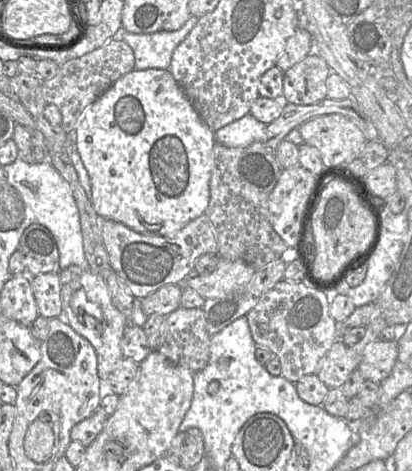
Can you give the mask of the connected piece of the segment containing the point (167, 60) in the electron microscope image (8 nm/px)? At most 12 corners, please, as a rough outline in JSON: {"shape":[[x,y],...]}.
{"shape":[[190,16],[176,31],[134,34],[134,70],[169,70],[175,49],[196,26]]}

